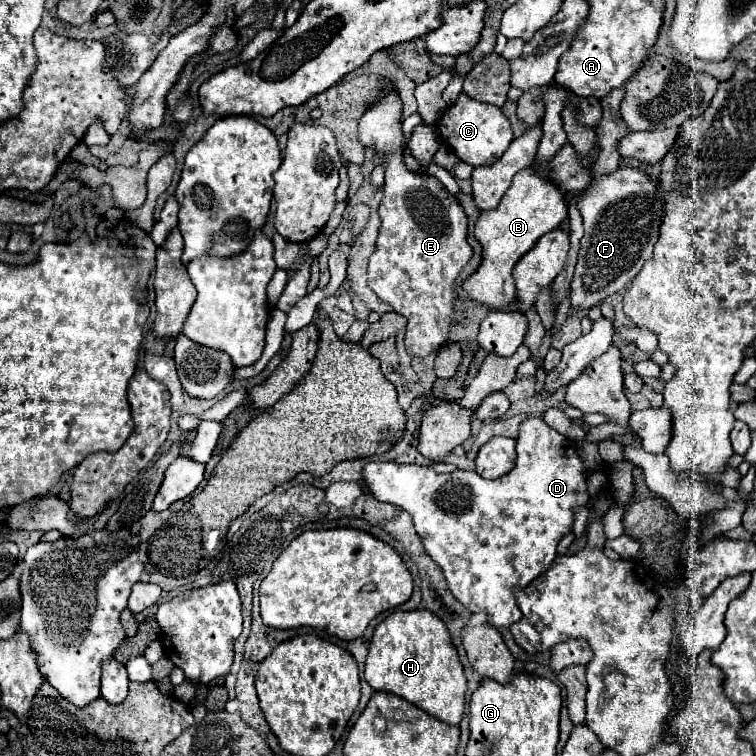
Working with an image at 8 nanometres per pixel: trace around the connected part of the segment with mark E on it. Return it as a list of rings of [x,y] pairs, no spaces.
[[[386,89],[380,101],[366,109],[366,113],[360,119],[360,141],[362,145],[368,145],[378,151],[378,157],[386,161],[386,181],[384,181],[384,199],[380,203],[380,235],[376,241],[376,249],[370,257],[368,265],[368,285],[370,289],[386,303],[394,307],[396,313],[404,315],[408,319],[406,327],[406,349],[414,357],[428,357],[436,351],[436,347],[444,345],[448,339],[448,331],[454,319],[454,281],[460,275],[460,271],[468,265],[472,257],[472,247],[466,241],[466,213],[462,205],[448,197],[444,185],[430,175],[412,173],[406,169],[402,157],[402,103],[398,93]]]

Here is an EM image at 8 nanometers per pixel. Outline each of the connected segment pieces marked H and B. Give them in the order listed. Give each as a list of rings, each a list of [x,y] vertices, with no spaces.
[[[428,609],[394,611],[376,627],[370,639],[364,675],[372,689],[396,693],[444,723],[458,725],[462,719],[466,695],[462,663],[446,623]]]
[[[532,167],[516,173],[500,205],[494,211],[482,211],[476,221],[474,235],[482,245],[482,263],[468,279],[462,281],[466,297],[488,309],[508,307],[516,299],[516,287],[512,283],[514,265],[536,245],[544,233],[558,229],[562,219],[566,219],[564,197],[550,179],[534,173]]]

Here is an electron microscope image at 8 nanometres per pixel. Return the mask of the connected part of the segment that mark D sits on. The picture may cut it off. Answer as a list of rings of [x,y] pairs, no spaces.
[[[528,417],[526,421],[522,421],[520,425],[520,435],[516,439],[516,451],[518,451],[518,459],[516,459],[516,465],[510,473],[506,473],[504,477],[498,477],[494,481],[488,481],[488,479],[482,479],[476,471],[460,471],[456,469],[454,473],[446,473],[446,475],[438,475],[432,467],[428,465],[398,465],[398,463],[378,463],[378,461],[370,461],[364,465],[362,469],[362,481],[366,485],[366,489],[378,499],[378,501],[384,501],[384,503],[392,503],[396,507],[402,507],[404,511],[408,511],[412,515],[412,521],[414,521],[414,527],[416,527],[416,533],[420,535],[428,555],[442,567],[444,571],[444,577],[448,581],[448,587],[452,591],[452,595],[466,607],[470,609],[472,613],[484,613],[486,615],[486,621],[494,627],[510,627],[512,623],[520,621],[522,613],[516,605],[516,597],[514,597],[514,589],[524,589],[530,585],[530,581],[534,581],[538,575],[546,573],[546,569],[550,569],[554,557],[556,557],[556,545],[560,543],[560,539],[564,535],[568,535],[572,531],[572,525],[574,525],[574,515],[576,515],[576,509],[580,507],[586,507],[590,503],[592,497],[600,495],[609,484],[608,477],[605,476],[607,467],[600,467],[596,469],[586,469],[578,451],[576,451],[576,443],[570,441],[568,437],[564,437],[562,433],[558,433],[556,429],[552,429],[550,425],[544,423],[542,417]]]

